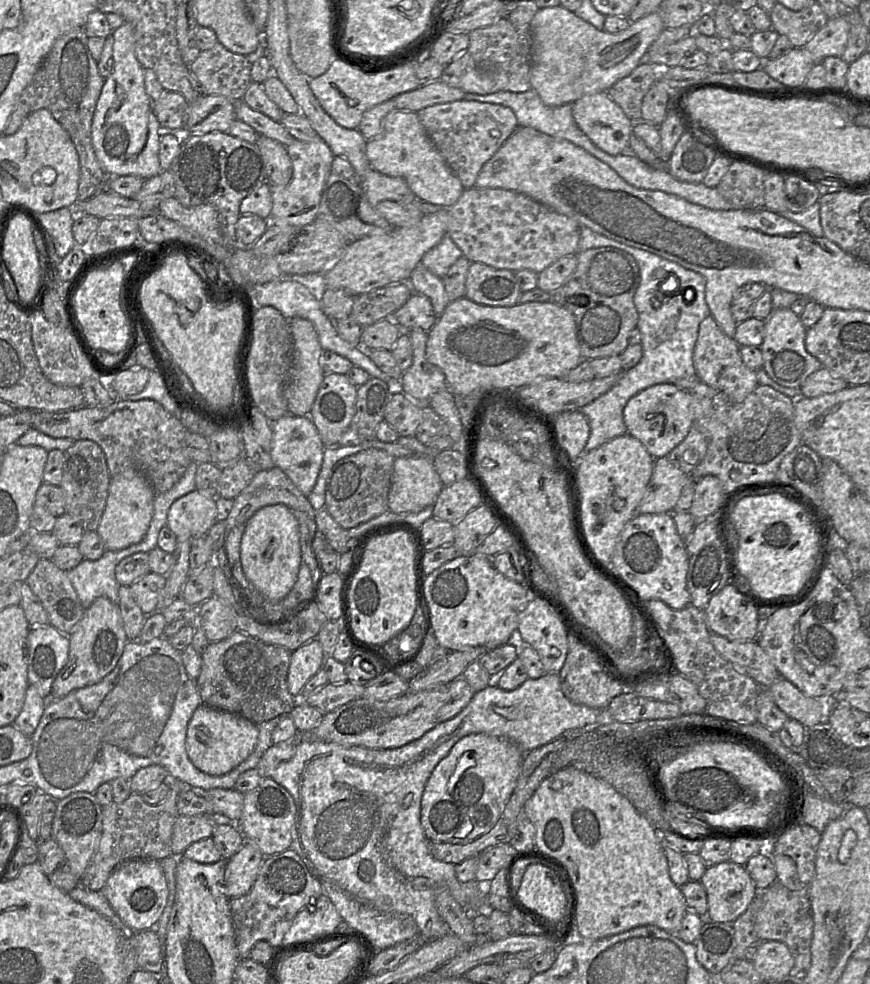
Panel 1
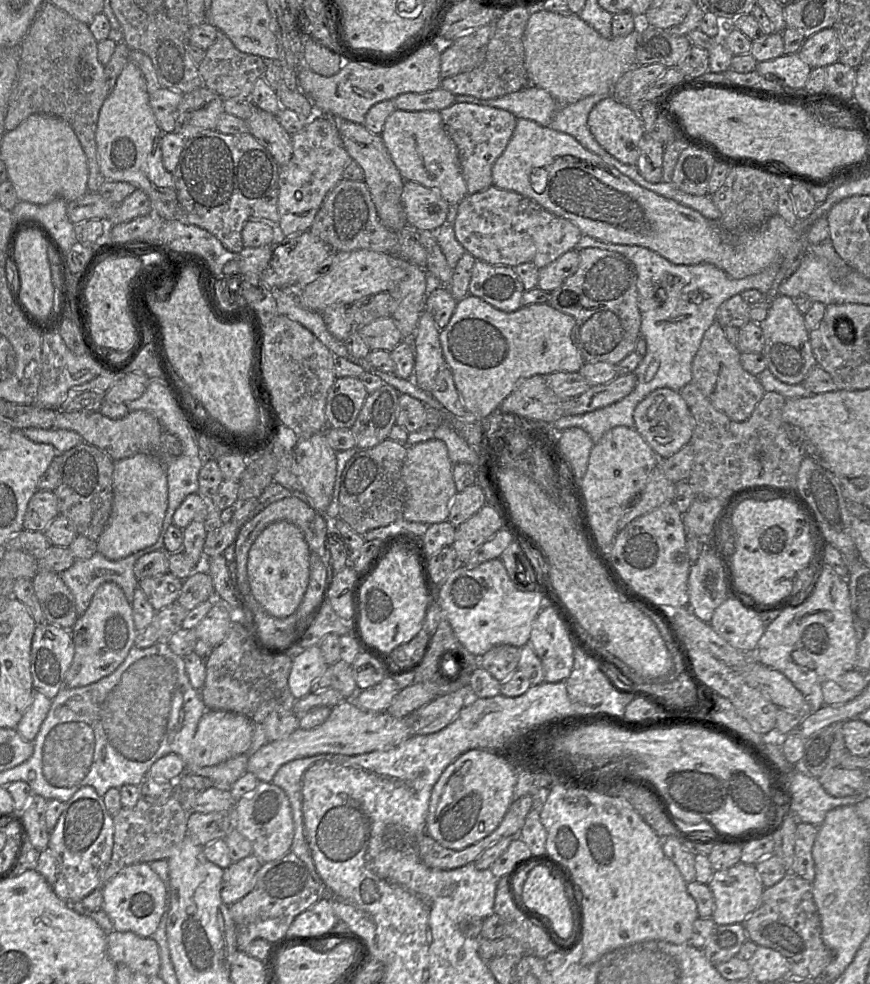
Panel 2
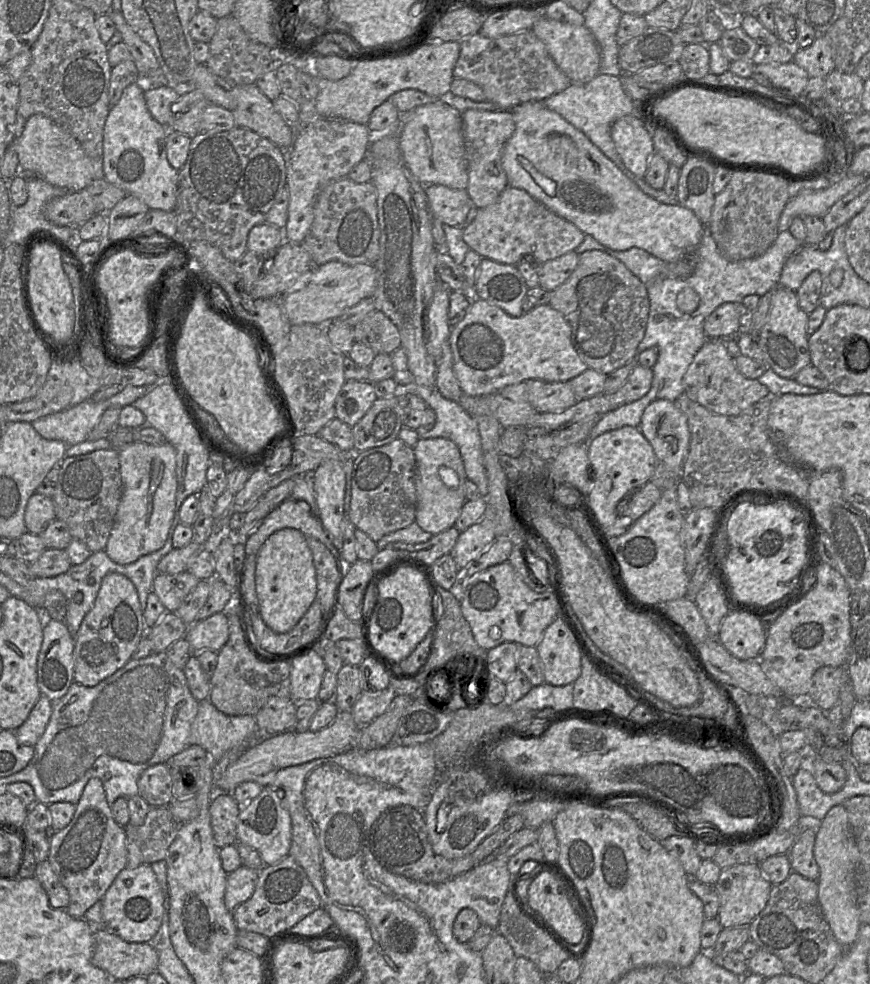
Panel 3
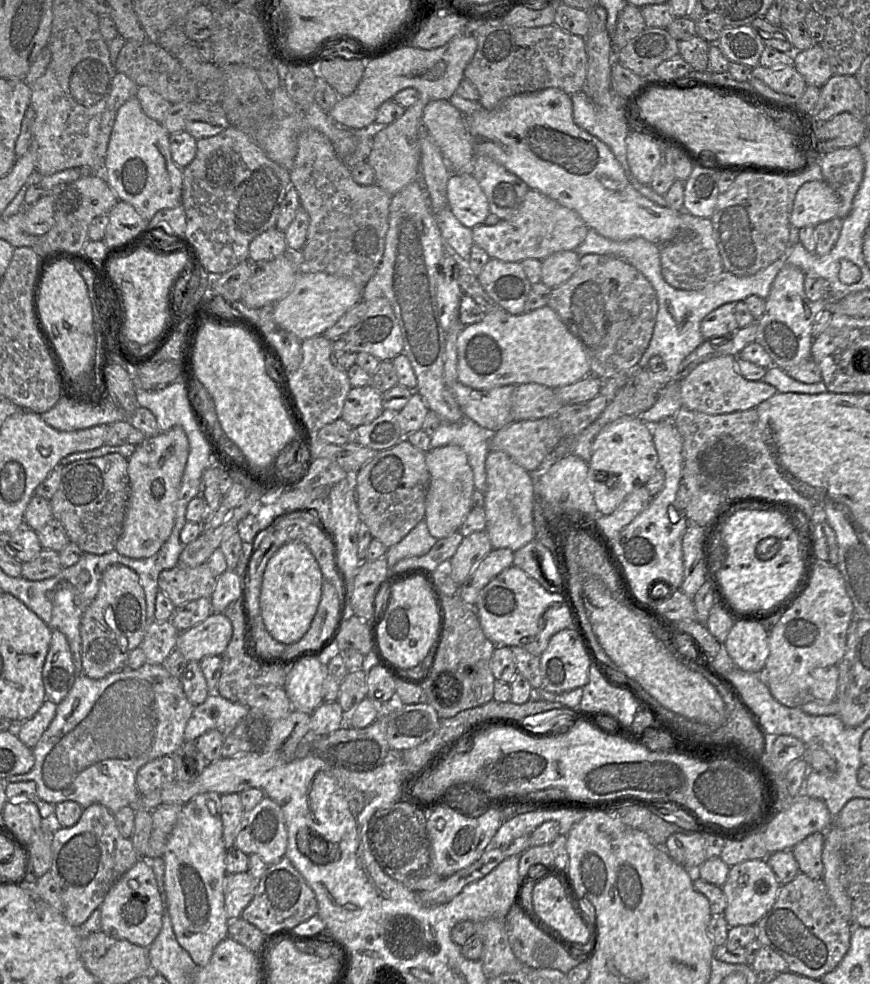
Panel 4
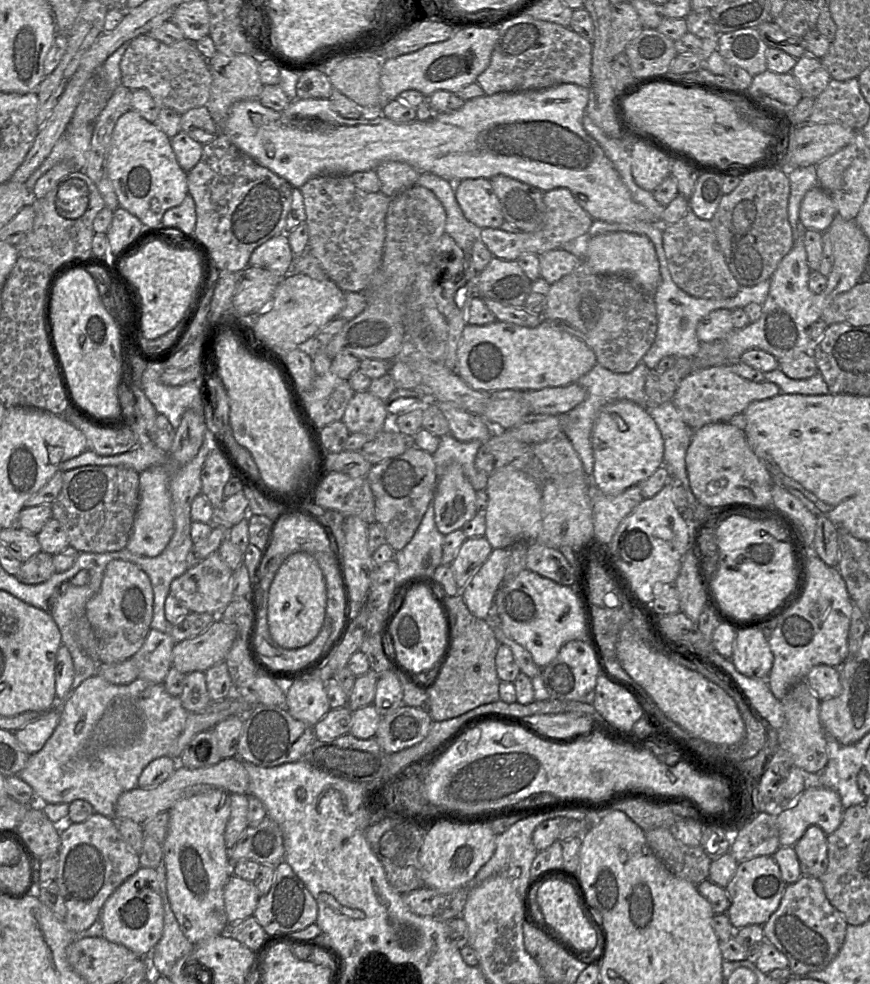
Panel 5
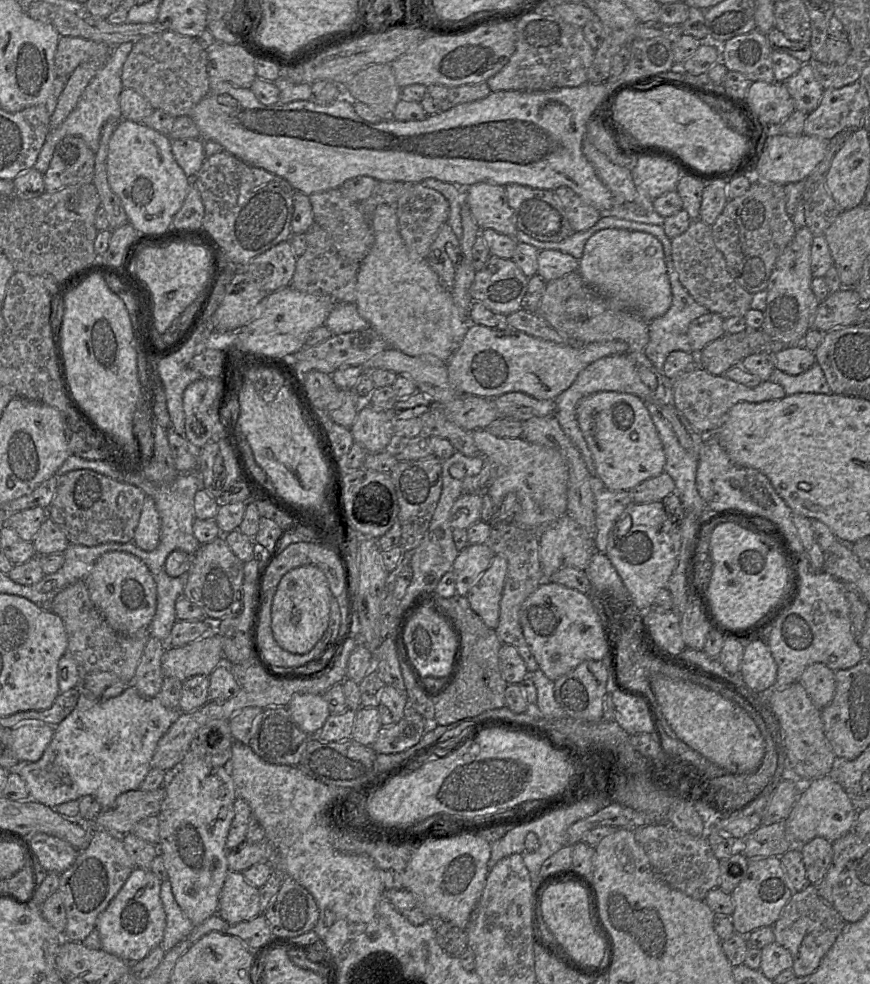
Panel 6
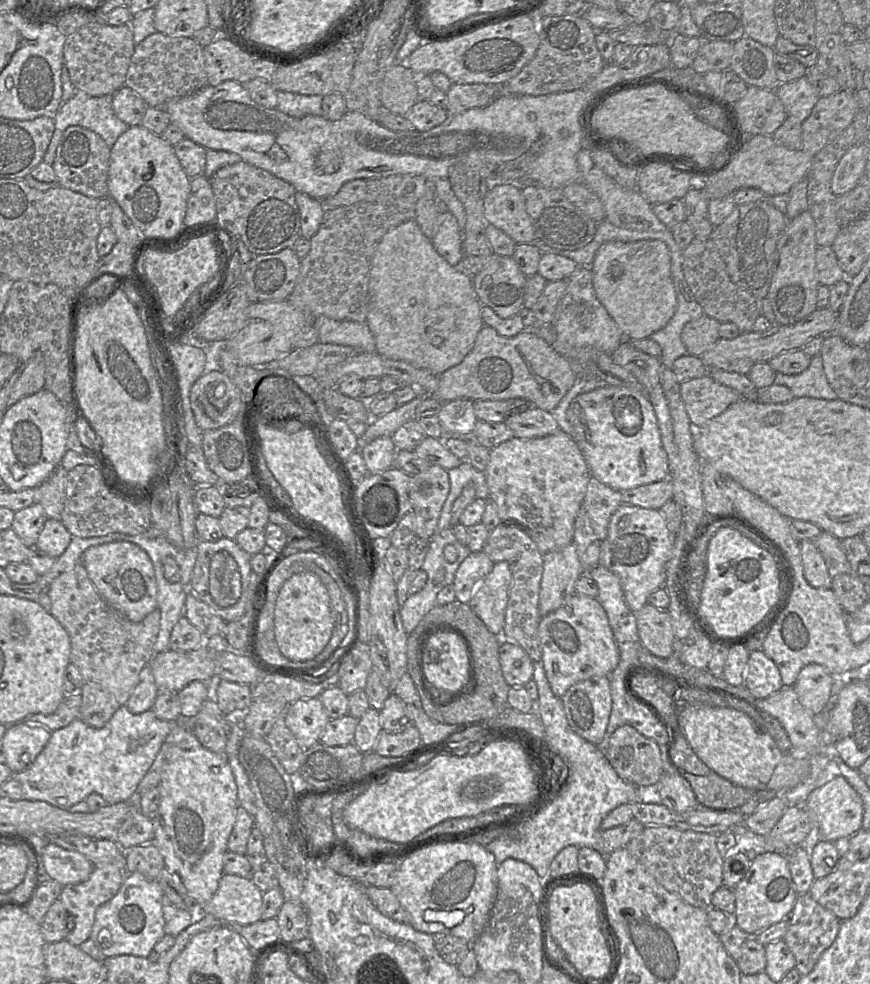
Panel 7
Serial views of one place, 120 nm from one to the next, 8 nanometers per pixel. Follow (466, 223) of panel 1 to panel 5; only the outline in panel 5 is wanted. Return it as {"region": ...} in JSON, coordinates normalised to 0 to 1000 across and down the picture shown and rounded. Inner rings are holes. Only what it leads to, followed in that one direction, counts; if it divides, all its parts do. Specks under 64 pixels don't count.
{"region":[[[651,191],[625,195],[624,204],[626,218],[621,234],[589,237],[575,232],[556,232],[551,235],[549,243],[557,248],[567,261],[576,264],[594,265],[601,257],[622,259],[632,254],[644,253],[649,247],[671,239],[683,225]]]}

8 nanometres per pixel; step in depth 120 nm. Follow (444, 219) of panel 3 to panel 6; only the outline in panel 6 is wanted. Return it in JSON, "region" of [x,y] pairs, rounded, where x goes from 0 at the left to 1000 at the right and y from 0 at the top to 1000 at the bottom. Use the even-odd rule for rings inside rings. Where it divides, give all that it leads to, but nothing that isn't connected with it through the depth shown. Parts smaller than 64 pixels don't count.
{"region":[[[559,185],[545,187],[534,192],[534,206],[553,234],[567,233],[592,242],[593,220],[584,207],[580,190]]]}

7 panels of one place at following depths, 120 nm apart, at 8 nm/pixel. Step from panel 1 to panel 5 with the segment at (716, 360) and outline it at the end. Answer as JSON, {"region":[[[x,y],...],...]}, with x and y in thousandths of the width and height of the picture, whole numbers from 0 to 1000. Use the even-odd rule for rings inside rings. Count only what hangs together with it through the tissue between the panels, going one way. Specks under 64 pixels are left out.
{"region":[[[831,370],[801,376],[789,382],[780,390],[772,409],[787,430],[799,438],[814,431],[837,429],[844,422],[854,420],[866,408],[884,405],[897,399],[891,389],[869,389],[853,384],[841,377],[840,370]]]}

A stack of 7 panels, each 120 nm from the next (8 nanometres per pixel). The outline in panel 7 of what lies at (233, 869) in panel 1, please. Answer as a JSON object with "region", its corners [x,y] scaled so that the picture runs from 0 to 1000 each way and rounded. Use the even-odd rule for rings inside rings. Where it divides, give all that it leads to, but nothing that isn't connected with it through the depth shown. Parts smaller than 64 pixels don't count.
{"region":[[[257,887],[241,916],[228,922],[231,922],[232,928],[243,929],[254,936],[285,940],[300,934],[301,909],[287,891]]]}

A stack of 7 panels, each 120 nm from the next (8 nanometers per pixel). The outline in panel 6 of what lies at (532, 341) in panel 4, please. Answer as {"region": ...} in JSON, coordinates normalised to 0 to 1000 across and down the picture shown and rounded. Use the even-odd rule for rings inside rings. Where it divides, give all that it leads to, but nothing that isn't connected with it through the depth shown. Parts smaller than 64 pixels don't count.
{"region":[[[540,329],[529,353],[514,368],[514,377],[516,387],[526,399],[570,404],[585,398],[600,398],[616,405],[637,407],[656,392],[664,380],[677,370],[695,362],[721,358],[722,350],[713,346],[654,352],[613,342],[591,333],[570,335],[551,329]]]}

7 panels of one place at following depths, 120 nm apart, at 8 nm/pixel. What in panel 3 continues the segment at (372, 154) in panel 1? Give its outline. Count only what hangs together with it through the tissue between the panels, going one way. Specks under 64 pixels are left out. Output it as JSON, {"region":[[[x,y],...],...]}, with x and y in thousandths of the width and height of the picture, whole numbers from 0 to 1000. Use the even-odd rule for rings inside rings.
{"region":[[[511,102],[482,108],[460,120],[459,148],[463,167],[486,188],[503,187],[518,192],[536,192],[538,173],[531,114]]]}

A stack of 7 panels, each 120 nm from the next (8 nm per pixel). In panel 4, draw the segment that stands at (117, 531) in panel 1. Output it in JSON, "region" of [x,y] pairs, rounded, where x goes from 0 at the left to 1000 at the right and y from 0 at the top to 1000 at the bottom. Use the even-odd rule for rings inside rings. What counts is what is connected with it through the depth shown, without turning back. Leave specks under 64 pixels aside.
{"region":[[[208,433],[169,444],[156,452],[156,457],[147,466],[149,505],[132,560],[153,568],[170,567],[192,550],[200,534],[202,508],[217,457],[217,448]]]}

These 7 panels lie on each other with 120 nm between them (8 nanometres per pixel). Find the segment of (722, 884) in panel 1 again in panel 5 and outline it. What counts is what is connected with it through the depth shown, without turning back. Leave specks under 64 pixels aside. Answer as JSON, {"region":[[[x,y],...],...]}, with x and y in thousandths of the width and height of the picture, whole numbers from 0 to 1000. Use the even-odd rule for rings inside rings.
{"region":[[[871,870],[851,876],[844,891],[833,901],[839,920],[834,927],[845,945],[859,940],[878,940],[894,923],[905,898],[889,870]]]}

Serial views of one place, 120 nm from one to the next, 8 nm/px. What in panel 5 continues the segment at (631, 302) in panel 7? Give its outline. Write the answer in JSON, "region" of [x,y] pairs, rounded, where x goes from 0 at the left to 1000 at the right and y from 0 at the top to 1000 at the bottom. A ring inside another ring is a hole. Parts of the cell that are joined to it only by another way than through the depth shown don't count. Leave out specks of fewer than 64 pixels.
{"region":[[[699,236],[683,240],[670,263],[685,278],[707,278],[723,283],[752,301],[760,287],[757,265],[751,247],[743,240],[721,236]]]}

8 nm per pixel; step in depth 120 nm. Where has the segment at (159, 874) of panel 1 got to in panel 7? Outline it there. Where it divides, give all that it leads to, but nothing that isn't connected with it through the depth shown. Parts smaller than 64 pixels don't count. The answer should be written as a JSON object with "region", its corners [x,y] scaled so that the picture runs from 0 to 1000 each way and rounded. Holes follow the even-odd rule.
{"region":[[[159,886],[145,887],[134,909],[111,923],[106,940],[103,953],[122,974],[134,971],[172,971],[177,960],[190,950],[187,910],[179,893],[168,892]]]}

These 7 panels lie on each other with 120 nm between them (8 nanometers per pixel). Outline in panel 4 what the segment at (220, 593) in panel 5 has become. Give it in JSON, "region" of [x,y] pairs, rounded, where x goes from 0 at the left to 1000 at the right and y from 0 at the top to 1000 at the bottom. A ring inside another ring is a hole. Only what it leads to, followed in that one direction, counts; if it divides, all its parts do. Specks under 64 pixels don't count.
{"region":[[[237,572],[222,577],[202,575],[183,583],[182,596],[205,618],[232,607],[241,608],[249,586]]]}

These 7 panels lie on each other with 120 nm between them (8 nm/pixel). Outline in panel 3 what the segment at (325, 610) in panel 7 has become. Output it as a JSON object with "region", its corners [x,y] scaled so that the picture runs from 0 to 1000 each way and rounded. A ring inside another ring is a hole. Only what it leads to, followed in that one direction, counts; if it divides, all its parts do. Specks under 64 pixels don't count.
{"region":[[[326,537],[310,544],[295,562],[293,592],[306,635],[317,643],[333,642],[364,607],[363,578],[352,544],[338,537]]]}

